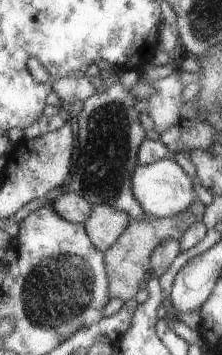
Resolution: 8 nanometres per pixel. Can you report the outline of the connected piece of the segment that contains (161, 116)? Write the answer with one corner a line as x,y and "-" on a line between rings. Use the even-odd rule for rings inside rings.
180,70
171,76
149,84
153,87
153,94
146,100
148,102
148,116
154,122
154,130
168,128
171,124
180,123
179,108
185,103
181,92
185,86

